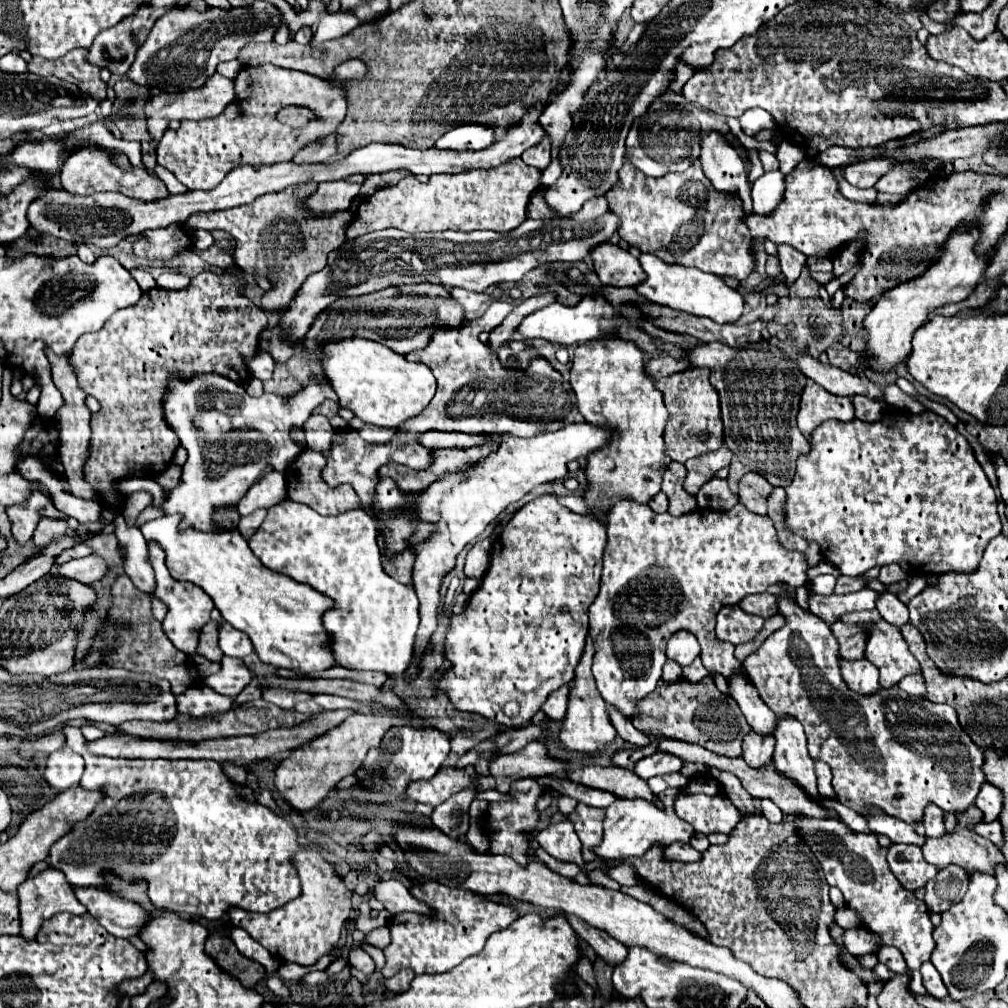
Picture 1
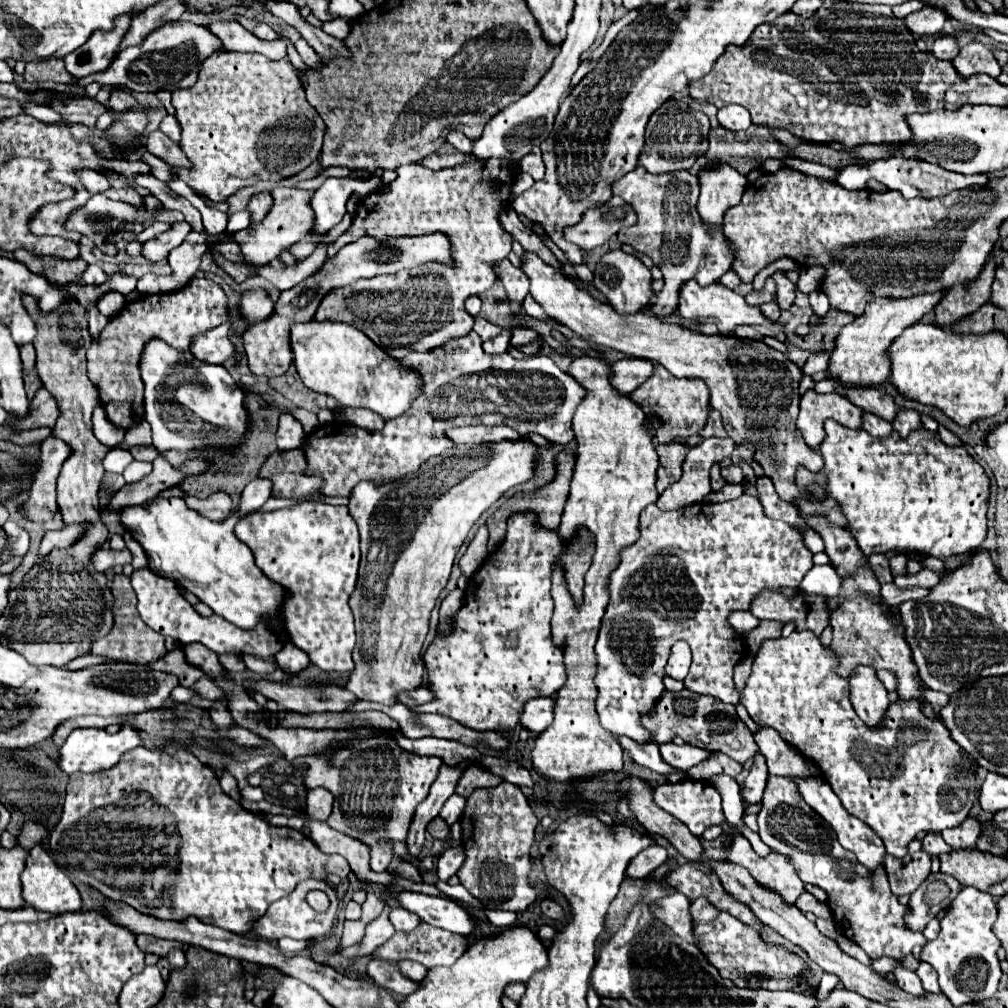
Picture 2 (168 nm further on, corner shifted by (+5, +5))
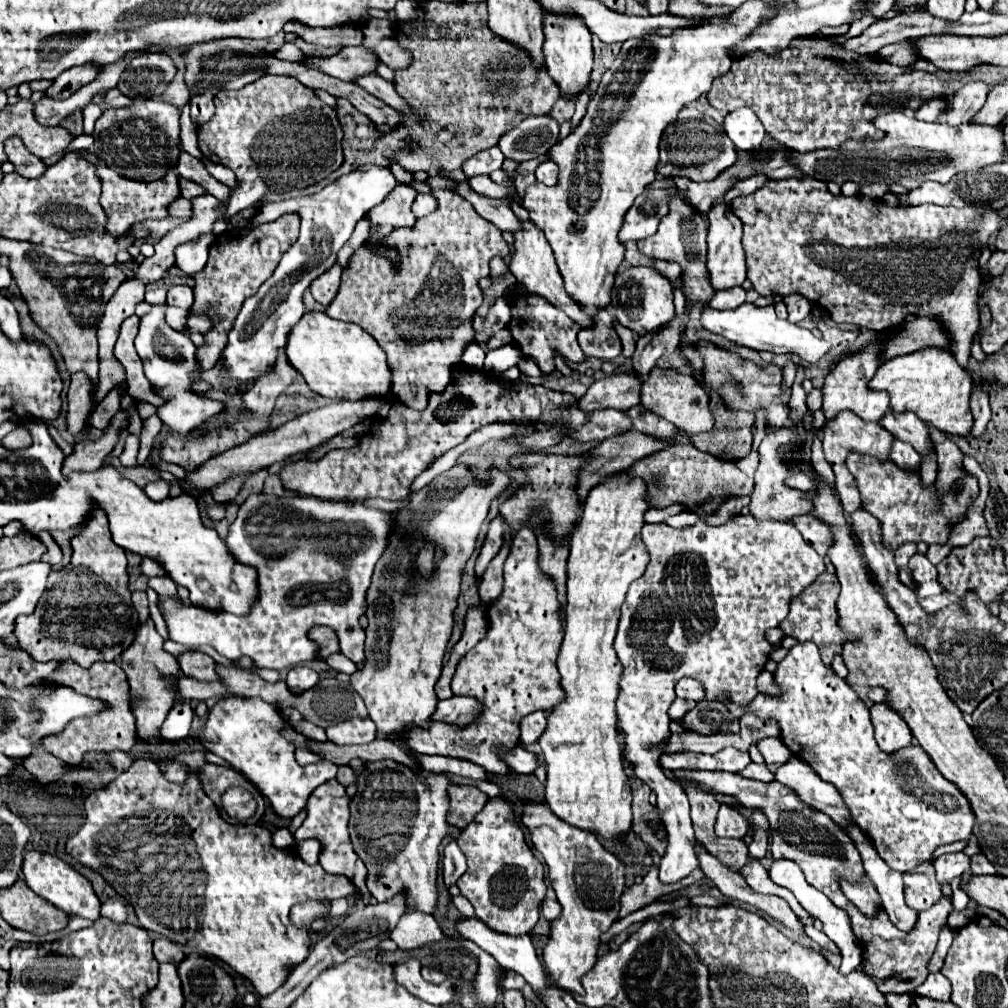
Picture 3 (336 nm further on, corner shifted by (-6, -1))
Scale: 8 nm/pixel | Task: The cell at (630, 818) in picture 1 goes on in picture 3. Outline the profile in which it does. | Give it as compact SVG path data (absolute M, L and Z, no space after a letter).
M548 806L524 808L522 824L530 830L532 844L548 866L548 880L556 892L556 900L562 906L560 916L550 922L550 940L542 952L544 968L562 990L584 994L580 978L596 964L600 934L614 924L620 910L618 898L626 888L624 864L602 848L594 834L566 826L566 822L560 822L548 810Z

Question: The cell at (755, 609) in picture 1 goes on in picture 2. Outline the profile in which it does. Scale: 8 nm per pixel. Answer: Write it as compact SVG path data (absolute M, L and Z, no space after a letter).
M765 588L751 602L749 610L761 620L779 620L783 624L794 622L795 630L811 630L819 637L829 625L827 598L815 594L800 592L794 598L787 598Z

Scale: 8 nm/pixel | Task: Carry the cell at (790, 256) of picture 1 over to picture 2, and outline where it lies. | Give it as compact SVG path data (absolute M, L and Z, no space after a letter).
M777 270L773 274L773 280L777 282L777 304L787 310L793 306L793 298L795 298L795 284L787 278L787 274L783 270Z

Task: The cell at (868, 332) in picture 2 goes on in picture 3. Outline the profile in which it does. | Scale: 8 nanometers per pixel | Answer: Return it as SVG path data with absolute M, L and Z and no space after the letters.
M886 334L880 340L874 340L864 354L852 354L848 358L842 358L826 376L824 388L822 388L822 410L826 416L826 422L834 420L842 410L850 410L856 416L860 416L864 422L880 422L888 414L888 394L884 392L872 392L868 390L868 382L872 380L872 374L880 366L880 346L884 344Z

